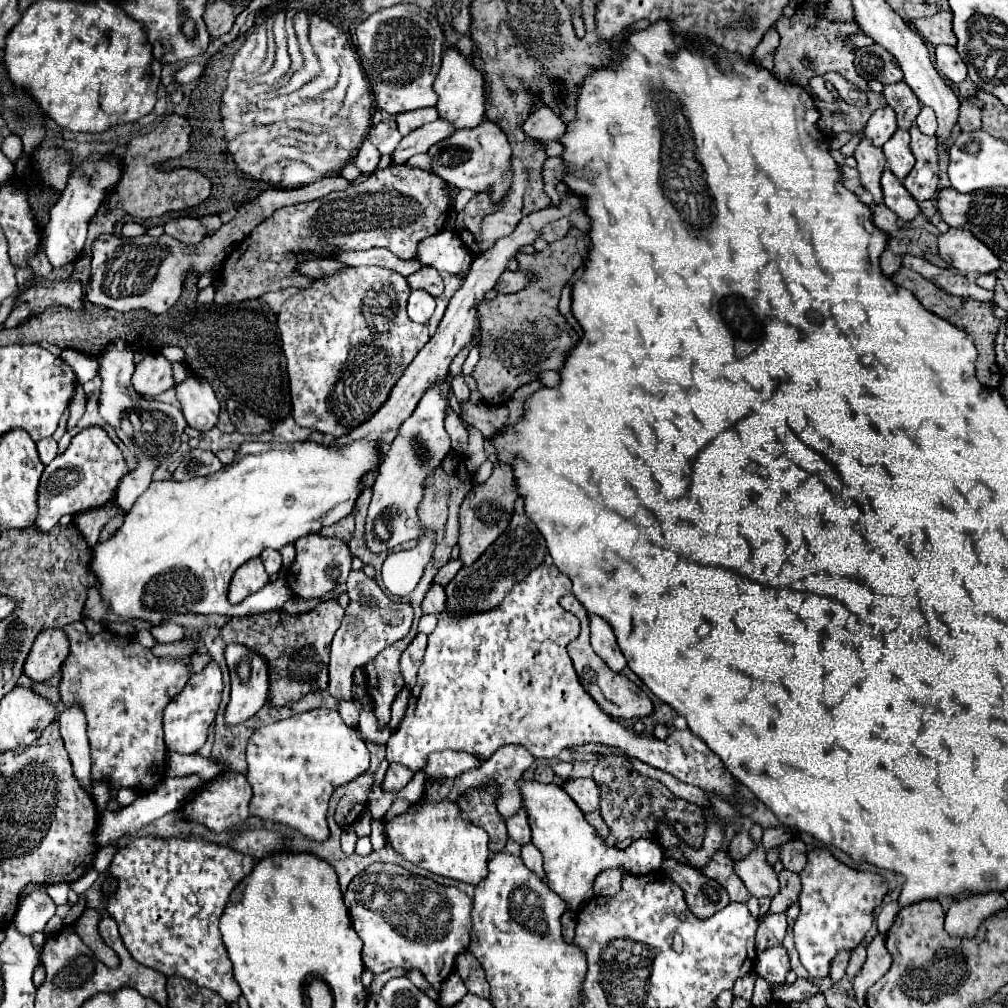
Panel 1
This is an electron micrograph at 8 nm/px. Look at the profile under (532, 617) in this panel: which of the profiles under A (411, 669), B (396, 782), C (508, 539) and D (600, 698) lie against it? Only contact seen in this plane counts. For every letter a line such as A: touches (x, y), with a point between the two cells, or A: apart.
A: touches (420, 663)
B: touches (407, 783)
C: touches (495, 606)
D: touches (572, 661)

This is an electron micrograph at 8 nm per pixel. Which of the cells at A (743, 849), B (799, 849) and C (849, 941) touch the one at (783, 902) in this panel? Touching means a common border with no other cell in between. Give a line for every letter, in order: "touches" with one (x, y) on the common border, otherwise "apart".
A: apart
B: touches (791, 871)
C: touches (800, 886)

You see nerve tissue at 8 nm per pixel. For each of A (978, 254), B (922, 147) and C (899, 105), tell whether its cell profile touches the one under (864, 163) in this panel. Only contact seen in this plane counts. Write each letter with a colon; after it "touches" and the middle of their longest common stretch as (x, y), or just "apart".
A: apart
B: apart
C: apart

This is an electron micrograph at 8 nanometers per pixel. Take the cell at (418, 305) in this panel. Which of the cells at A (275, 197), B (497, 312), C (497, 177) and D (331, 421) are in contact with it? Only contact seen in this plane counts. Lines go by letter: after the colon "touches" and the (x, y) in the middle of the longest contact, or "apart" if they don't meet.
A: apart
B: apart
C: apart
D: touches (407, 312)

